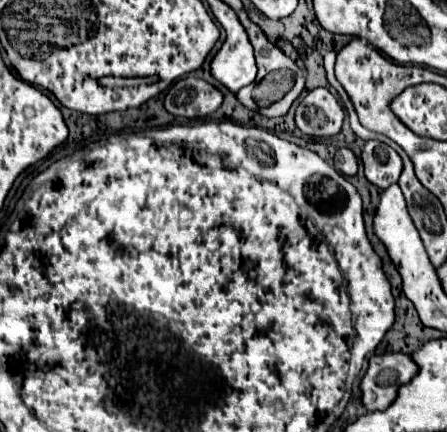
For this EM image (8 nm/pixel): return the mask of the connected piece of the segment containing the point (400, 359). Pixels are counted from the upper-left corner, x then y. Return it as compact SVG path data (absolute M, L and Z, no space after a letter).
M381 354L381 356L373 356L369 360L369 368L361 380L361 402L367 408L367 412L375 412L375 410L385 410L397 396L397 388L405 382L409 382L413 376L417 374L417 364L411 360L411 356L407 354Z

